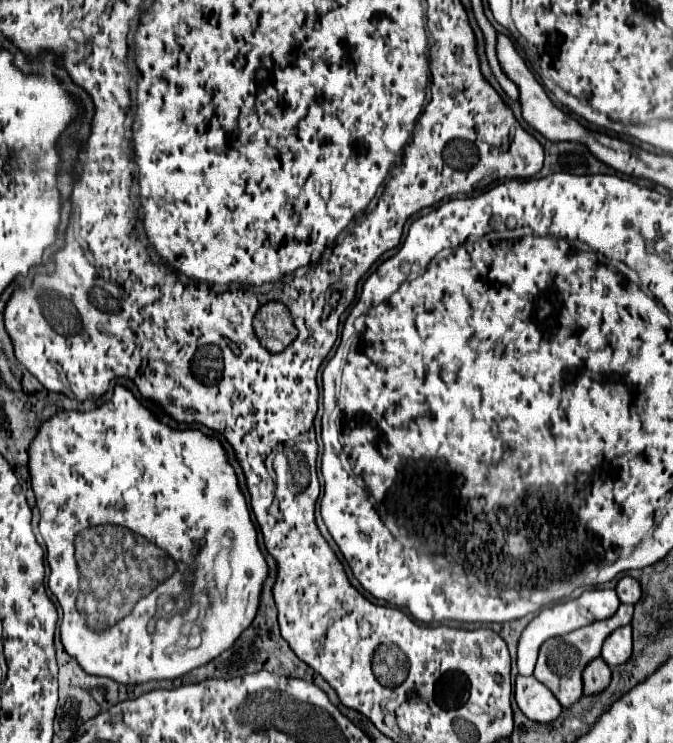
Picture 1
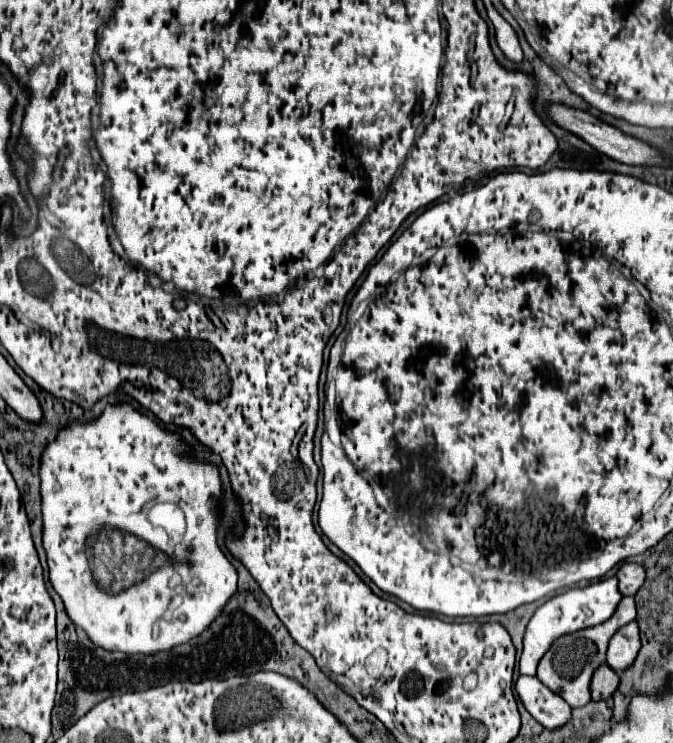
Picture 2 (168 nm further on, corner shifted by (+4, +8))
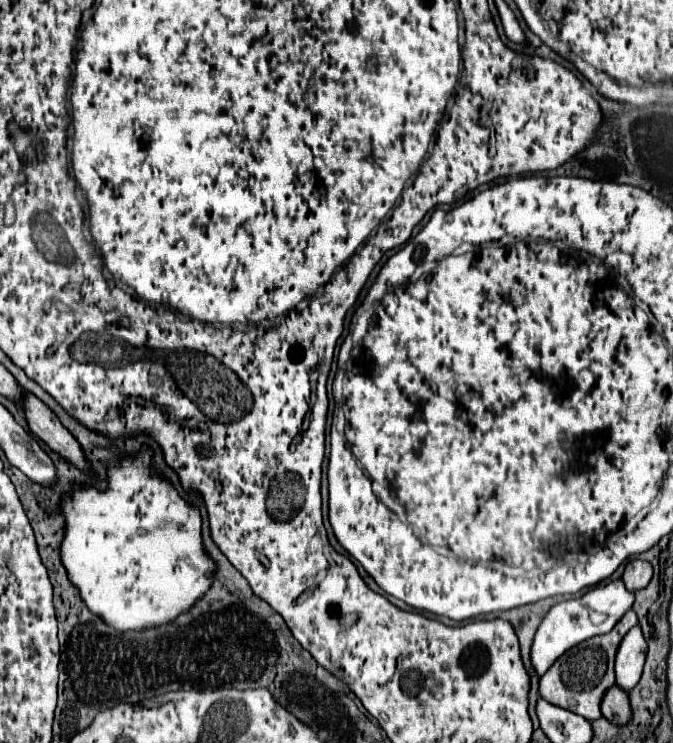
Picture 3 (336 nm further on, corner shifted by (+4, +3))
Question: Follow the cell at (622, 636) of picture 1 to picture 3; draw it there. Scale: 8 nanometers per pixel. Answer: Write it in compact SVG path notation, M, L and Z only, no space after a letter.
M634 626L624 636L616 654L616 684L624 692L630 692L638 684L642 676L644 660L646 660L646 650L648 646L646 646L640 626Z

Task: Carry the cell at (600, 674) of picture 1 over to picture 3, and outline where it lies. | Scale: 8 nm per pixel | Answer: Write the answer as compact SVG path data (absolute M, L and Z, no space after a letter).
M612 686L608 692L606 692L606 698L602 700L602 714L606 720L610 720L612 724L616 726L626 726L632 718L632 710L630 710L630 700L628 700L628 694L618 688L618 686Z

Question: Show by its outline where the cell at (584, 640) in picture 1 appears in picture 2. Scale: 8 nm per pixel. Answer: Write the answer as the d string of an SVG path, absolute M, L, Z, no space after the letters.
M622 597L618 609L610 617L610 621L604 621L602 625L586 627L568 635L558 637L550 649L544 653L542 661L538 663L538 679L554 693L558 693L564 701L568 701L570 707L582 707L590 701L590 677L594 669L606 661L606 647L610 637L626 623L634 621L636 617L636 607L634 607L634 597Z

